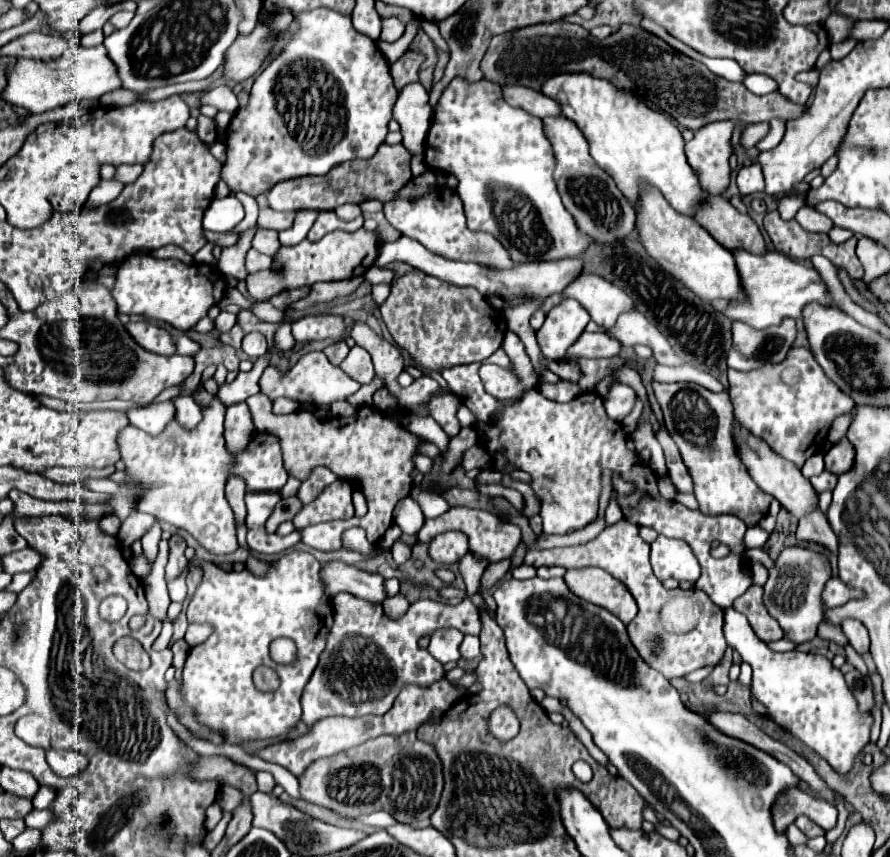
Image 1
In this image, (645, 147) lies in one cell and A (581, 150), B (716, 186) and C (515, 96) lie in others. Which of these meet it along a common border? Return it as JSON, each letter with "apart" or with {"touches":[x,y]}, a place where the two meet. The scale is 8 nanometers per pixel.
{"A":{"touches":[595,160]},"B":{"touches":[693,171]},"C":{"touches":[552,99]}}

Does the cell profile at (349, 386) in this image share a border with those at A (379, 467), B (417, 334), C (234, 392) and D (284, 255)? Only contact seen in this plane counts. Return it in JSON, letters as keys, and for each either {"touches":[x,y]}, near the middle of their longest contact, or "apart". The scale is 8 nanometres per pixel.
{"A":{"touches":[266,395]},"B":"apart","C":{"touches":[259,378]},"D":"apart"}

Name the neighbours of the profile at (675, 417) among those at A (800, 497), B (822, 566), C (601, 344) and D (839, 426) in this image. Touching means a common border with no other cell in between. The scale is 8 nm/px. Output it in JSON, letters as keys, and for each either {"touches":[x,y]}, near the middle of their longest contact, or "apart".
{"A":{"touches":[744,465]},"B":"apart","C":"apart","D":"apart"}

